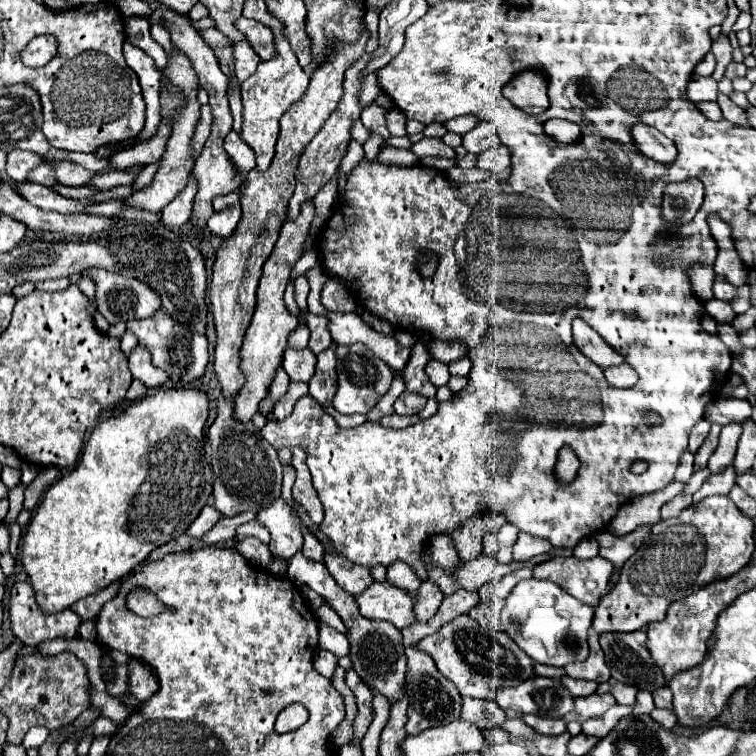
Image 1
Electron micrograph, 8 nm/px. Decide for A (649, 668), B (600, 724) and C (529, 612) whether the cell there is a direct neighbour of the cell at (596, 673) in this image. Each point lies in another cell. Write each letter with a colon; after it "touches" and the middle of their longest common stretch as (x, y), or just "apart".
A: touches (604, 657)
B: apart
C: touches (581, 660)

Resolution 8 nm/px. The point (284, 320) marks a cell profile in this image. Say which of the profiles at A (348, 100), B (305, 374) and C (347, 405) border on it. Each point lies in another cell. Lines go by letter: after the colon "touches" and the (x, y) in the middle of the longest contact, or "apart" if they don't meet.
A: touches (300, 210)
B: touches (283, 356)
C: apart

